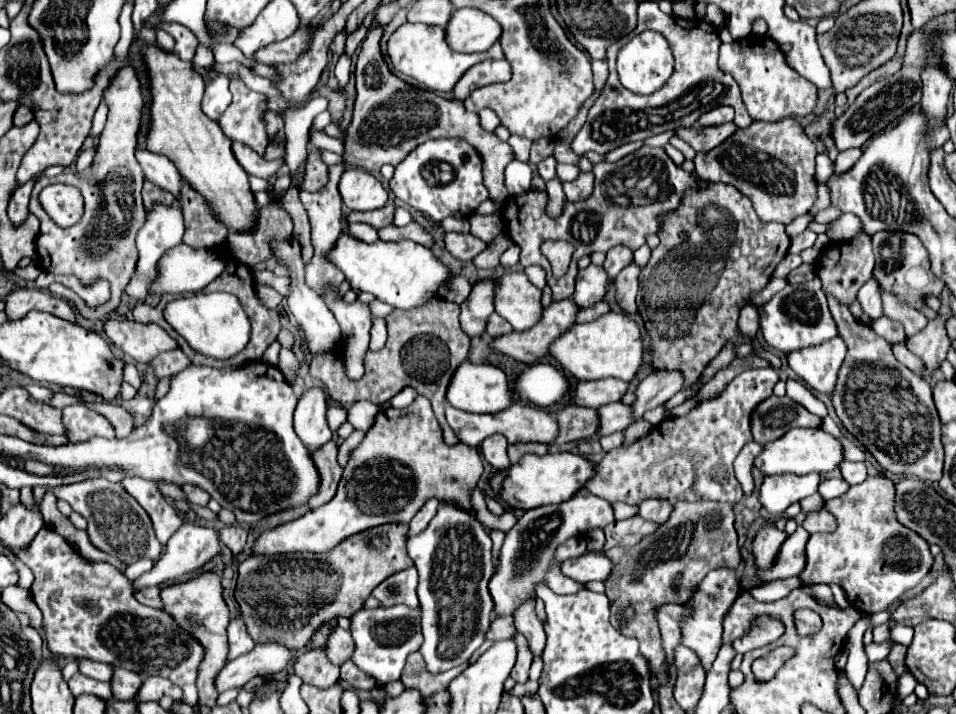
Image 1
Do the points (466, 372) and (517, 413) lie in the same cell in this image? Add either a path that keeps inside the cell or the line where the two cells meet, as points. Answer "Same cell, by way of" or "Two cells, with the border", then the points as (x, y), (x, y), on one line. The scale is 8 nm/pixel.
Two cells, with the border (446, 404), (466, 412), (493, 414), (509, 407), (514, 399)

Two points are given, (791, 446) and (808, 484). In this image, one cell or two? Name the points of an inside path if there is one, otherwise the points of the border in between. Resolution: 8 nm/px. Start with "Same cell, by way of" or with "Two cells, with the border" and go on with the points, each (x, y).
Two cells, with the border (766, 475), (780, 475), (787, 473), (794, 473), (797, 475), (811, 473), (820, 474)

